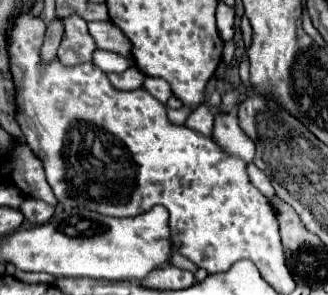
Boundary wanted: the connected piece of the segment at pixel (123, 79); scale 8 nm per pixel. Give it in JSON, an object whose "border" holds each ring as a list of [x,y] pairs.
{"border":[[[127,68],[121,74],[107,74],[109,82],[113,84],[113,88],[121,88],[121,90],[133,90],[133,88],[141,88],[145,76],[137,70],[137,68]]]}

